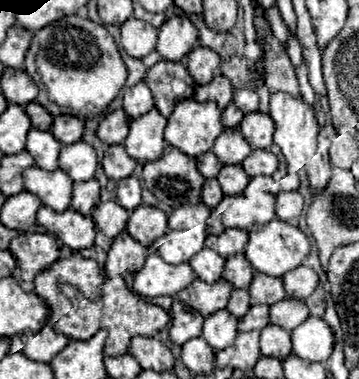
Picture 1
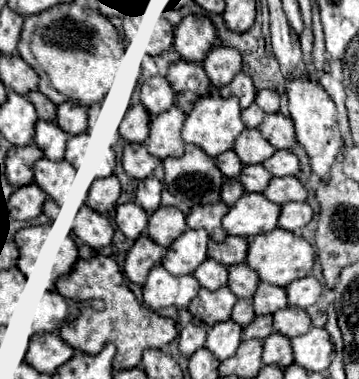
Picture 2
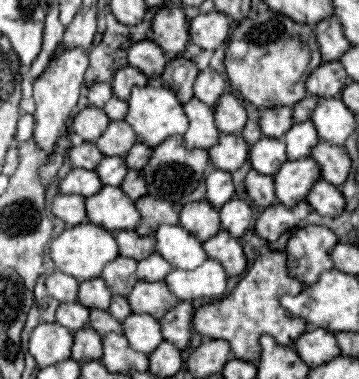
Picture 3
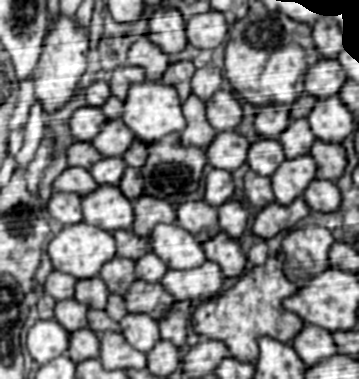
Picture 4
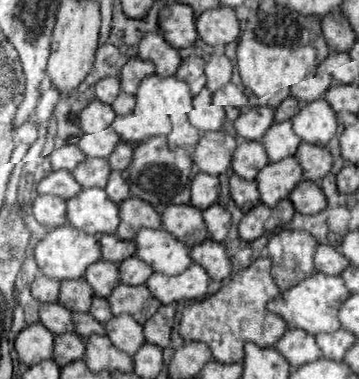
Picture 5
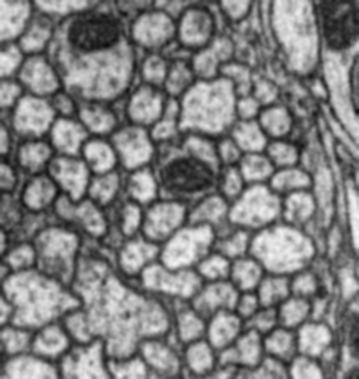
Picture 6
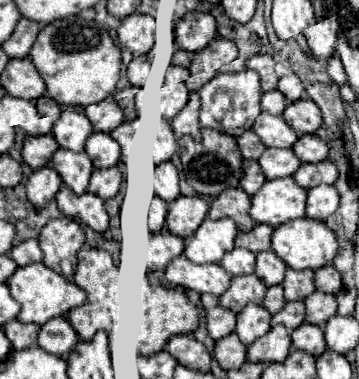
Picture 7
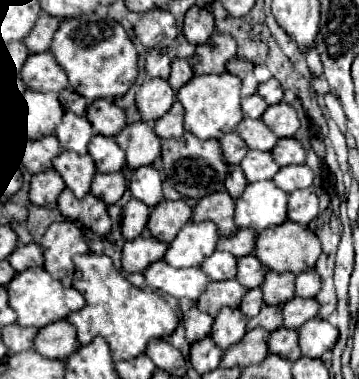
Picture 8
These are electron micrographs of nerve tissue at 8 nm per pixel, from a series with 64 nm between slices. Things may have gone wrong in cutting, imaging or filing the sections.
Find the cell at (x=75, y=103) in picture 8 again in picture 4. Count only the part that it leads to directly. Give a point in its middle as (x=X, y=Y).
(x=300, y=110)

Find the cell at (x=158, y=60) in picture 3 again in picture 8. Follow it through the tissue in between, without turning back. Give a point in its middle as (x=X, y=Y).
(x=211, y=58)

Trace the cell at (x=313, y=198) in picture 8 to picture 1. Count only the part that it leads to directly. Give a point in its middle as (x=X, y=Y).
(x=289, y=207)

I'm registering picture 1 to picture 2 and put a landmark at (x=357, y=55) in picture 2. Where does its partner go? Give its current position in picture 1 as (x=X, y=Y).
(x=342, y=56)

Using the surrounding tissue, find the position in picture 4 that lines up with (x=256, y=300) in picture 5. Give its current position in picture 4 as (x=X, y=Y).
(x=268, y=296)

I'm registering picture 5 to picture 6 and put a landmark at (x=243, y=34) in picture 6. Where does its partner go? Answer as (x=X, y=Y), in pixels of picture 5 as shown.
(x=127, y=30)

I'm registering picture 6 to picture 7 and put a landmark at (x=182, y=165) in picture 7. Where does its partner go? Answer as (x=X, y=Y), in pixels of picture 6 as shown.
(x=162, y=170)

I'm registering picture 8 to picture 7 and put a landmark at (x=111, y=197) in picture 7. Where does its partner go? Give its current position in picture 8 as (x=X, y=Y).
(x=112, y=202)

